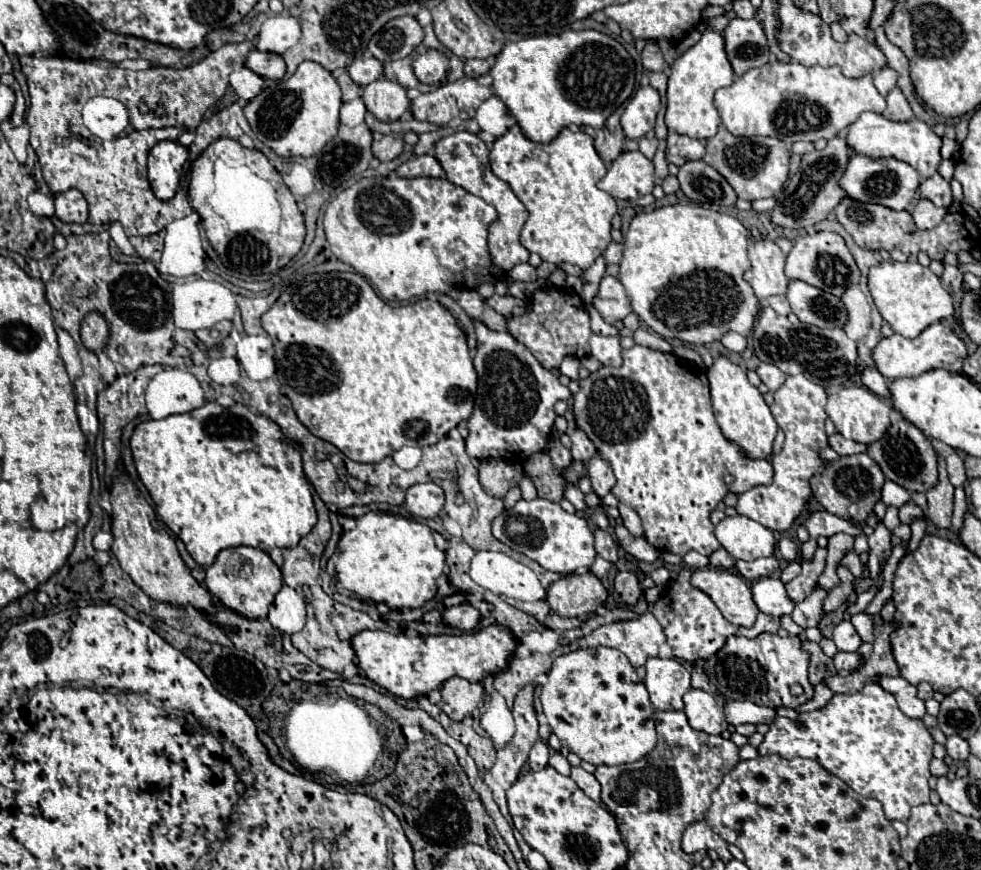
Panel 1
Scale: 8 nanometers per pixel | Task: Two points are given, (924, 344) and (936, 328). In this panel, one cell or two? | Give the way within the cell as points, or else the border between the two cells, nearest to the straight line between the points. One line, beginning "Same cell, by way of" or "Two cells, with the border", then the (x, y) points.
Same cell, by way of (932, 339)

